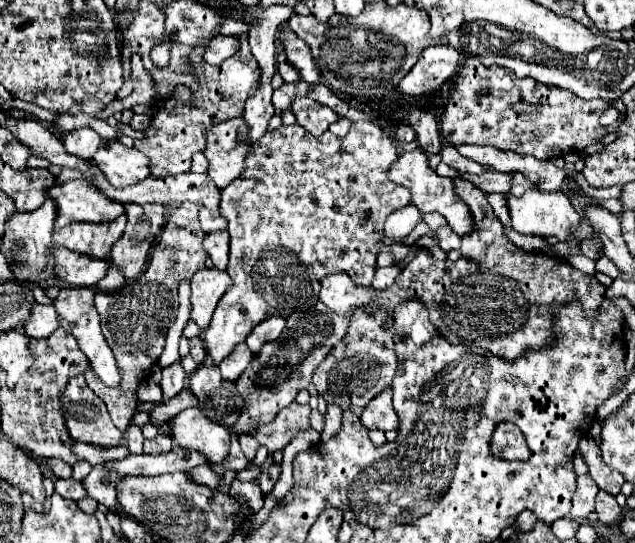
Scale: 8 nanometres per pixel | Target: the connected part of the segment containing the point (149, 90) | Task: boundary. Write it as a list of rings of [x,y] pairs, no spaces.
[[[134,56],[132,58],[132,82],[134,82],[134,92],[124,98],[124,100],[114,100],[114,104],[108,104],[108,108],[100,110],[96,116],[100,120],[106,120],[108,116],[116,114],[116,112],[122,112],[124,108],[132,108],[136,104],[152,104],[156,102],[156,82],[152,80],[152,76],[148,76],[140,56]]]

